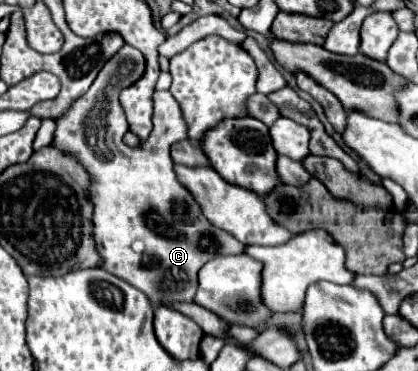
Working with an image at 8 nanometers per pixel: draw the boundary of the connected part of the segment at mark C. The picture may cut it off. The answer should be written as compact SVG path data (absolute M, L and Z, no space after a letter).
M126 44L100 70L104 78L94 82L84 96L74 100L72 106L56 118L56 132L52 120L42 120L34 138L34 150L52 142L50 146L72 156L88 170L88 190L94 206L94 244L102 258L100 268L144 292L152 306L192 302L198 288L196 274L202 264L220 254L242 254L244 244L232 234L212 226L192 194L180 186L174 176L170 144L188 138L188 124L170 92L154 94L154 128L150 136L138 146L124 144L128 122L120 108L118 94L122 88L134 84L130 70L136 68L136 64L132 66L130 60L142 60L142 52Z

